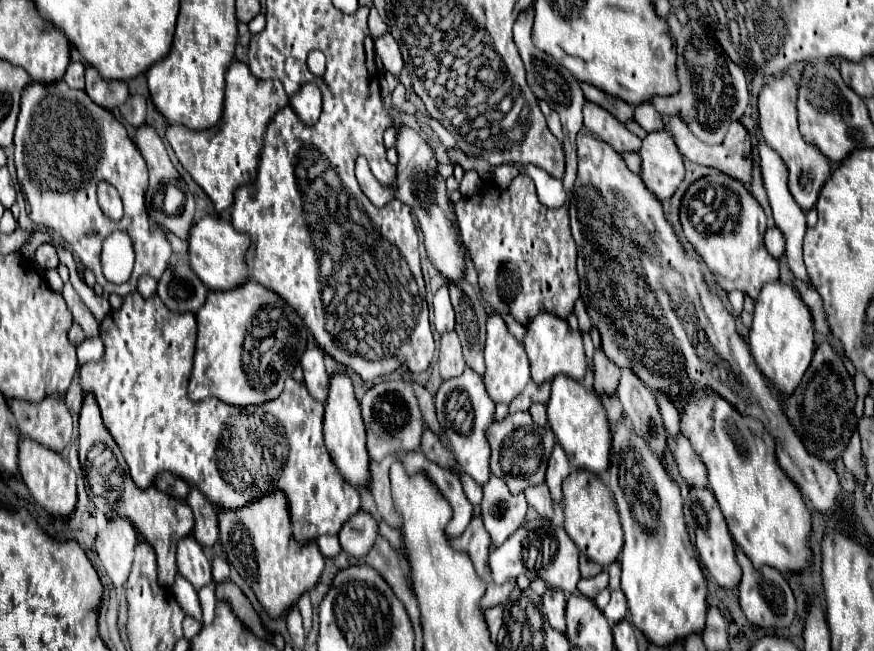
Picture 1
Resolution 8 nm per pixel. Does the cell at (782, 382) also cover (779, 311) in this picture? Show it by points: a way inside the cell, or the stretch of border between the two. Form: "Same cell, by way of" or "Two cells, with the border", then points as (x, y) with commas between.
Same cell, by way of (778, 359)

